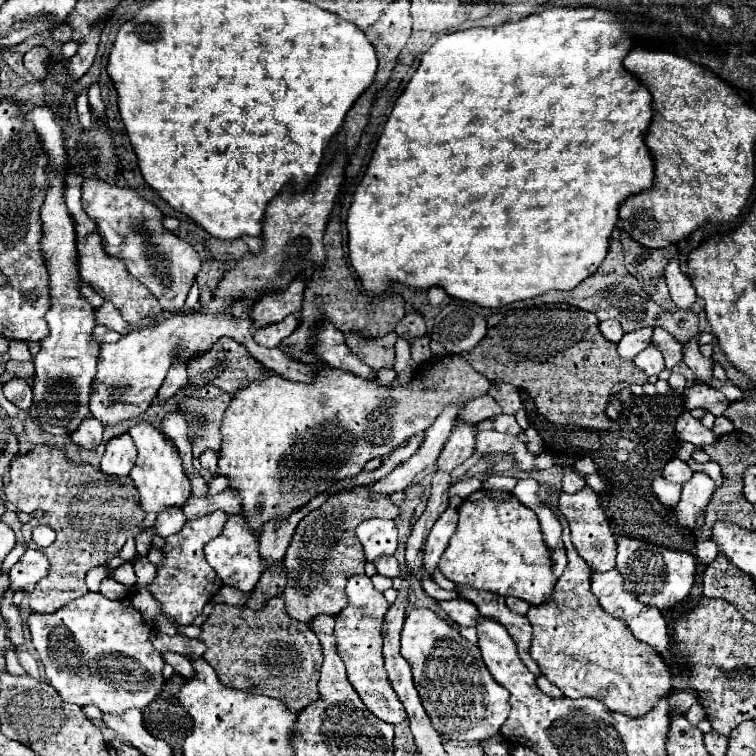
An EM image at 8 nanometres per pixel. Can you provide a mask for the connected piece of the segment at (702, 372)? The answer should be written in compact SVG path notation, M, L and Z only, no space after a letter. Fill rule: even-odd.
M697 339L689 341L687 347L683 347L683 361L689 365L689 369L695 373L695 377L701 381L701 383L709 383L711 377L713 377L713 361L703 357L699 353L699 343Z

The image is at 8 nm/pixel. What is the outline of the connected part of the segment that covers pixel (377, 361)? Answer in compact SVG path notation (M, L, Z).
M349 331L345 333L345 341L347 347L375 371L383 367L393 367L395 363L395 349L393 349L397 341L395 333L387 333L385 337L377 337L377 339L365 339L357 331Z

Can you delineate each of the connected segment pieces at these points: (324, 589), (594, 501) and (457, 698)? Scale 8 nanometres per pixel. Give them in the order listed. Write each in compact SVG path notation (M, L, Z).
M365 487L339 491L331 495L319 509L311 511L297 525L291 545L285 555L287 567L287 587L283 591L285 609L289 617L309 623L315 615L337 615L345 603L345 583L351 575L361 575L365 571L363 545L355 535L355 527L371 517L391 517L395 519L399 509L387 499L387 495L369 493Z
M585 485L581 491L577 491L573 495L561 493L559 495L559 511L565 515L565 519L569 523L571 541L573 541L577 553L589 563L589 567L593 571L615 569L615 549L617 549L617 545L615 545L615 537L613 537L613 531L609 527L609 521L605 517L605 511L599 505L597 493L589 485Z
M413 609L401 631L401 655L413 671L413 681L427 715L439 735L453 741L485 741L499 735L509 715L509 691L487 671L479 647L459 635L431 609Z

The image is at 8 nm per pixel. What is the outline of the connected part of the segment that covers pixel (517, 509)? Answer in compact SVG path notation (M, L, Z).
M483 489L463 499L459 525L438 567L444 577L461 587L519 597L531 605L551 599L551 589L555 587L551 553L543 541L537 515L519 503L515 495L503 491Z

